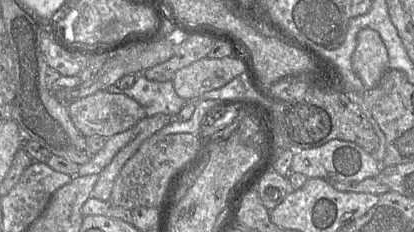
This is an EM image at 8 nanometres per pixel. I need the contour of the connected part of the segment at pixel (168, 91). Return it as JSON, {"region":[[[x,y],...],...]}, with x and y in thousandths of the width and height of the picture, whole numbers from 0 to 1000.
{"region":[[[348,323],[326,328],[331,336],[319,375],[290,384],[280,366],[271,366],[258,392],[316,418],[345,457],[355,504],[377,491],[425,504],[449,453],[449,431],[423,397],[415,349],[362,349]]]}

